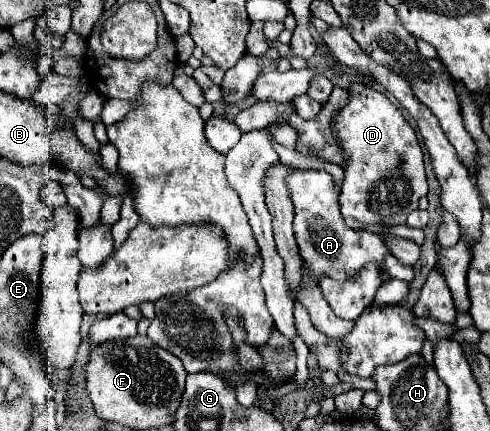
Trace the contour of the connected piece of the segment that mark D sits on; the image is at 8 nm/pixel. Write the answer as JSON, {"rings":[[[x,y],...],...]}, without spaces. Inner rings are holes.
{"rings":[[[355,82],[349,88],[349,104],[333,116],[333,128],[341,148],[349,154],[345,180],[339,196],[341,214],[351,216],[361,224],[381,224],[381,226],[405,224],[407,214],[417,208],[419,198],[427,196],[427,178],[423,166],[423,152],[417,142],[417,136],[409,126],[409,122],[399,112],[399,108],[391,104],[385,94]]]}

